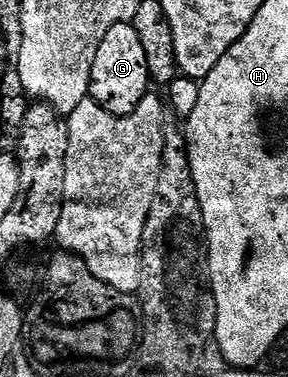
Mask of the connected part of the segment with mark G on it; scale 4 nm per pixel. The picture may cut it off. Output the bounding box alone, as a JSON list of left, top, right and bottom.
[90,21,151,117]

